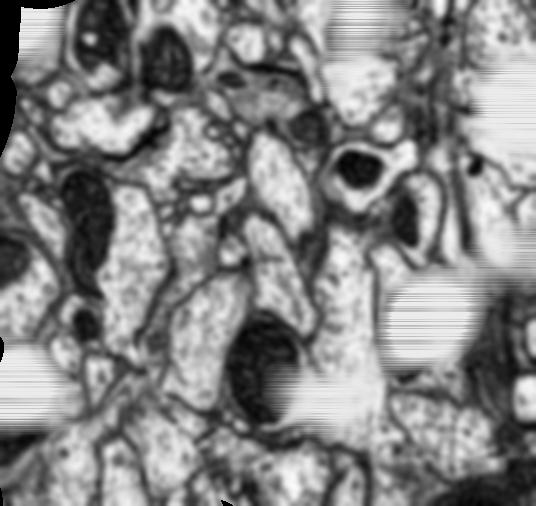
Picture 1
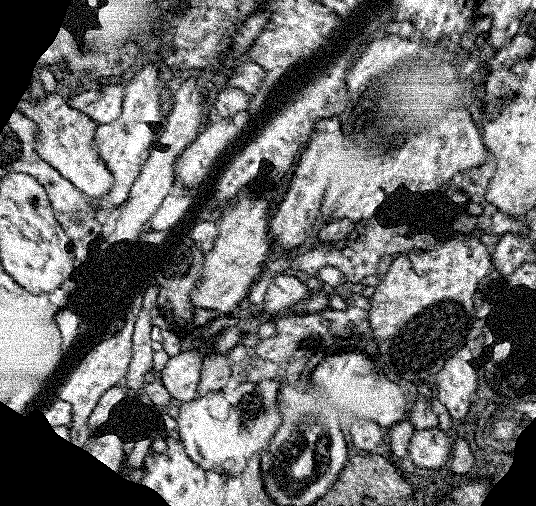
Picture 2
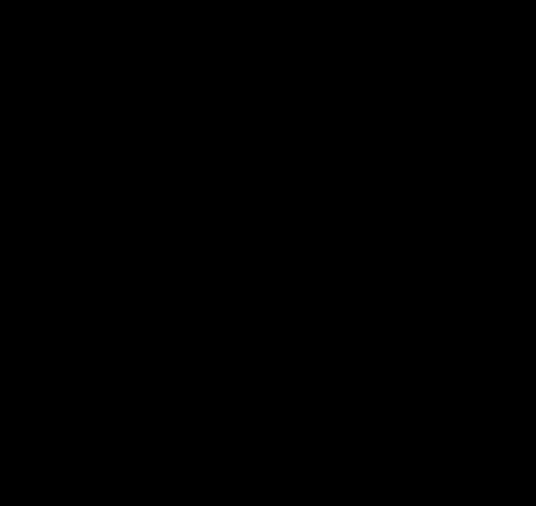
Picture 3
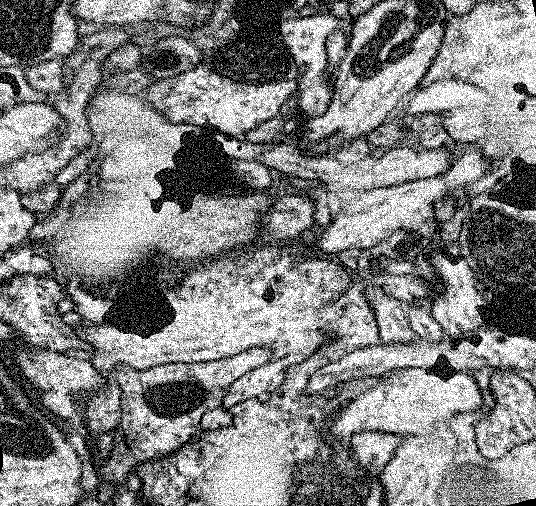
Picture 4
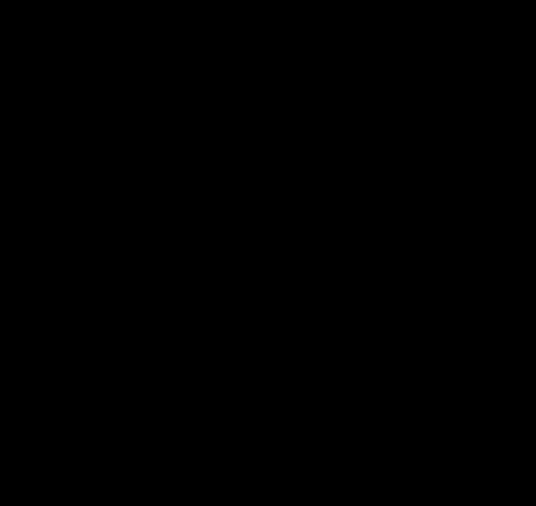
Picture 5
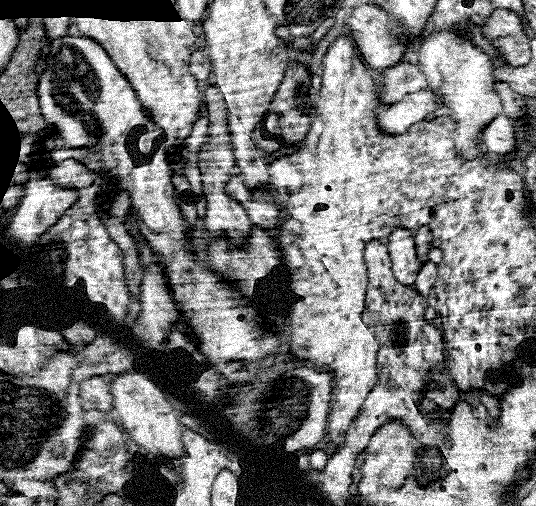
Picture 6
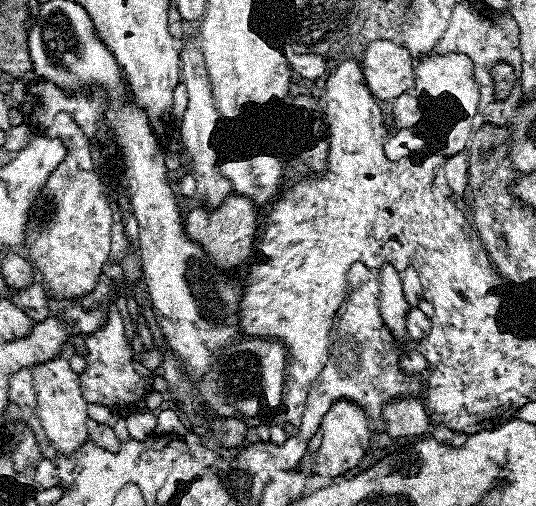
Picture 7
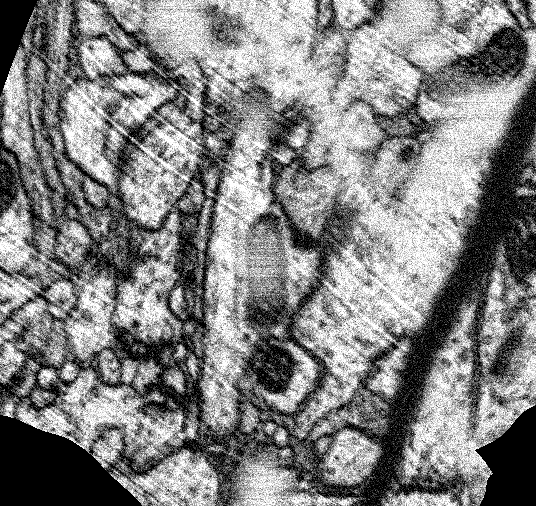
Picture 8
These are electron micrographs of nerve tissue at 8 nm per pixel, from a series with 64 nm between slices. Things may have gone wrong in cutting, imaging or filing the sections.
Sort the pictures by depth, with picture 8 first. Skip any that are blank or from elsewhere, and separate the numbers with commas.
8, 7, 6, 4, 2, 1

